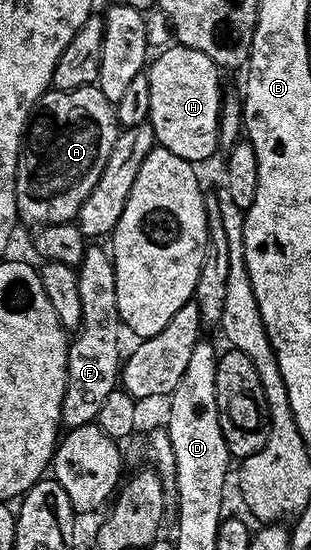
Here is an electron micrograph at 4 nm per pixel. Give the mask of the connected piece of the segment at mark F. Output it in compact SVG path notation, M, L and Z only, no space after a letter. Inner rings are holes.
M93 242L86 247L83 262L76 267L83 318L81 327L75 332L77 340L68 341L65 357L67 386L63 394L63 410L59 417L66 429L78 428L96 421L107 394L111 394L111 390L118 387L123 367L123 325L119 314L119 298L115 295L115 266L110 249L100 248L97 244L100 243Z

